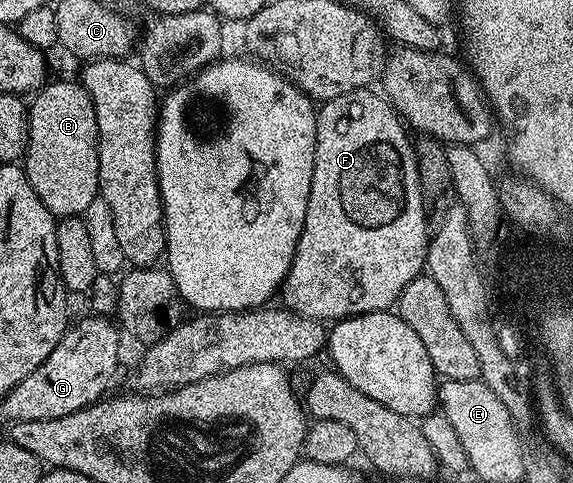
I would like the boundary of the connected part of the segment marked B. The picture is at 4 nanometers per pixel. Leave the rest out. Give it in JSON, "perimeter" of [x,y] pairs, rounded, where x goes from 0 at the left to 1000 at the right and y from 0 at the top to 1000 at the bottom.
{"perimeter":[[[140,168],[92,170],[73,176],[63,188],[59,211],[51,222],[51,288],[44,308],[40,342],[44,362],[61,389],[61,406],[75,414],[75,422],[92,449],[133,451],[147,445],[148,433],[173,406],[173,257],[166,248],[166,215],[159,215],[159,199],[148,188]]]}

